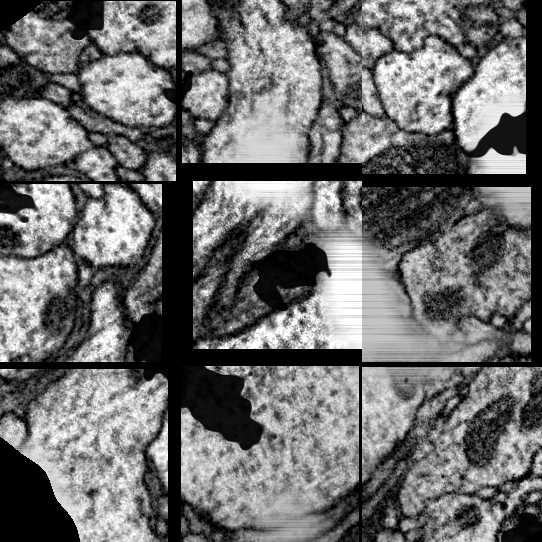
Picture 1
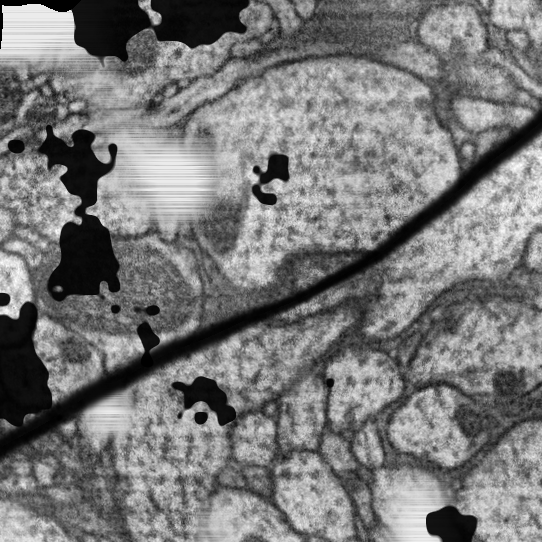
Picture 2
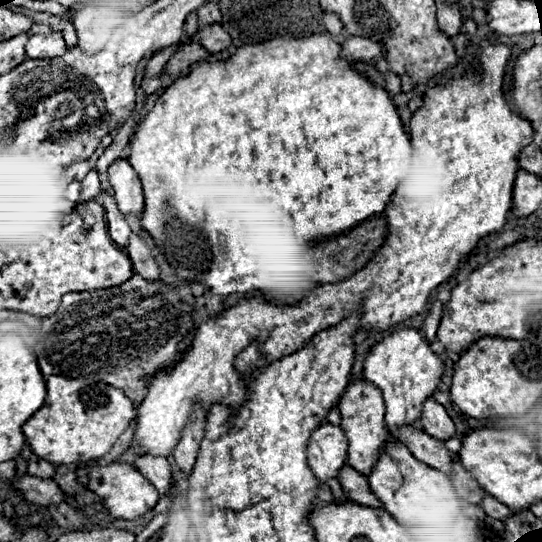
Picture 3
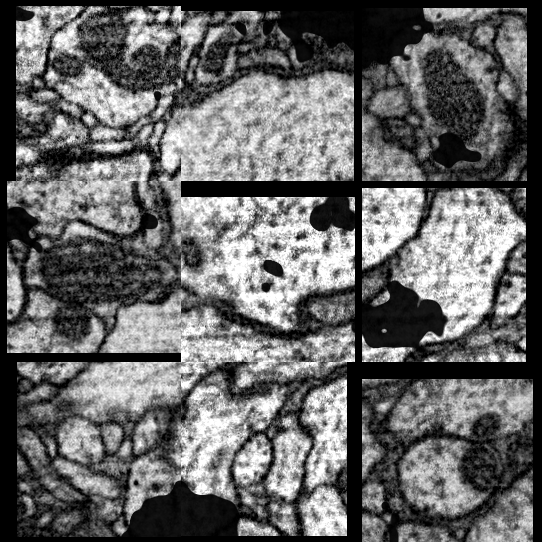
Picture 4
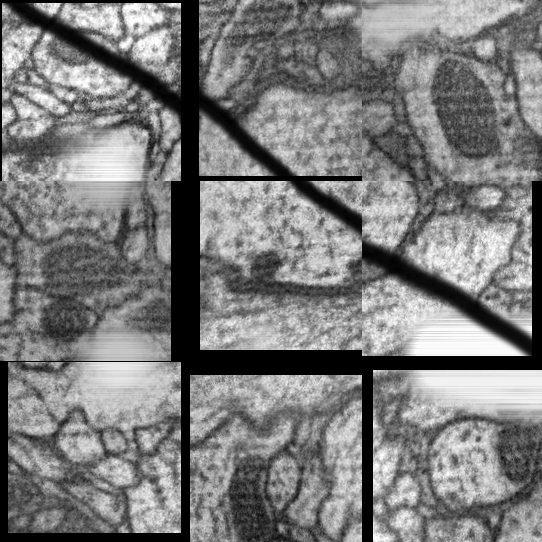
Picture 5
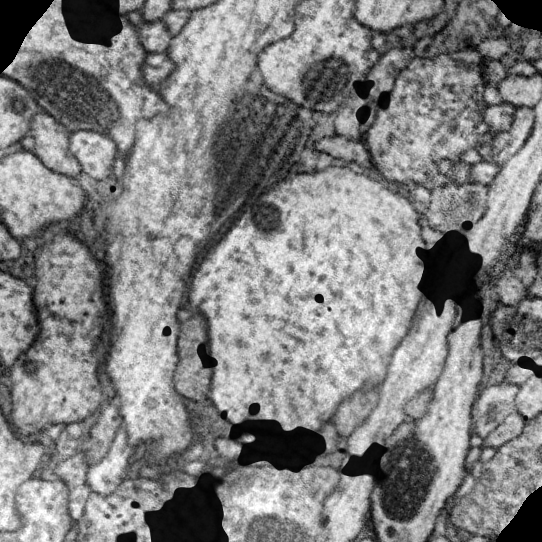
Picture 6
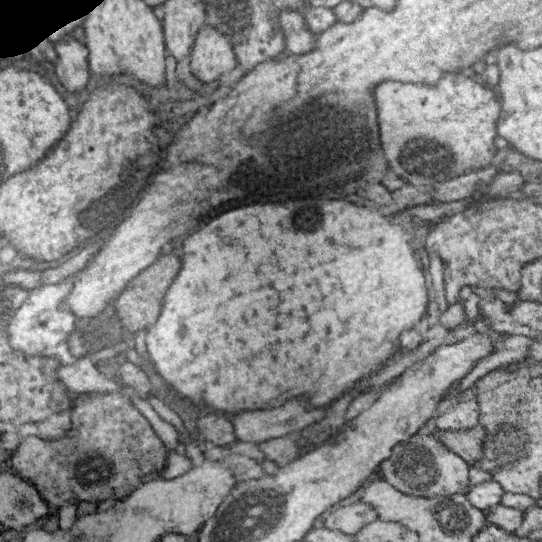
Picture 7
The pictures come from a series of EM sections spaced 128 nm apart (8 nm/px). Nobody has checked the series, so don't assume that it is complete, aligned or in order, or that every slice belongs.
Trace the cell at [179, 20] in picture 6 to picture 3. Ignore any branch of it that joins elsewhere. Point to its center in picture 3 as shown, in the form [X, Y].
[158, 471]

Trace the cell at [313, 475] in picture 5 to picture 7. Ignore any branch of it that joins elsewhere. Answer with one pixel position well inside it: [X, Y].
[184, 12]

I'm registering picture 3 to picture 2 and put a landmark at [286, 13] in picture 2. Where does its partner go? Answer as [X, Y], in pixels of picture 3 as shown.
[190, 14]

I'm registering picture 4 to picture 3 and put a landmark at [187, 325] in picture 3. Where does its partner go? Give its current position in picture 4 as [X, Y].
[180, 285]

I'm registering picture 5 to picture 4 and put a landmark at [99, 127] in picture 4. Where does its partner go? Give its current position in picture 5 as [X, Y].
[97, 105]

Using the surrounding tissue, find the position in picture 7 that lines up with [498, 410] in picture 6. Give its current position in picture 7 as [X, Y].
[360, 522]

